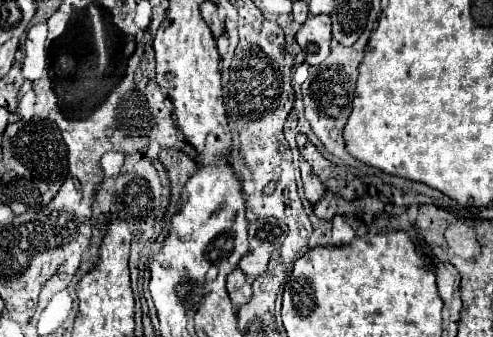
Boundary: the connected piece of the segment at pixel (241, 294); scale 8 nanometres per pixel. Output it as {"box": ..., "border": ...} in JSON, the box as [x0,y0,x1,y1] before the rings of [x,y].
{"box":[228,268,252,308],"border":[[[236,268],[230,276],[228,276],[228,294],[232,298],[232,304],[236,308],[244,306],[250,302],[250,296],[252,296],[252,288],[250,288],[250,282],[248,278],[244,276],[244,272],[240,268]]]}

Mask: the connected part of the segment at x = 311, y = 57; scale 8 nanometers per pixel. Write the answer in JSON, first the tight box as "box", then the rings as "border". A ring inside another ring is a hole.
{"box":[296,14,332,64],"border":[[[326,14],[310,16],[296,34],[296,42],[302,48],[304,60],[308,64],[320,64],[328,58],[330,40],[332,40],[332,26]]]}

